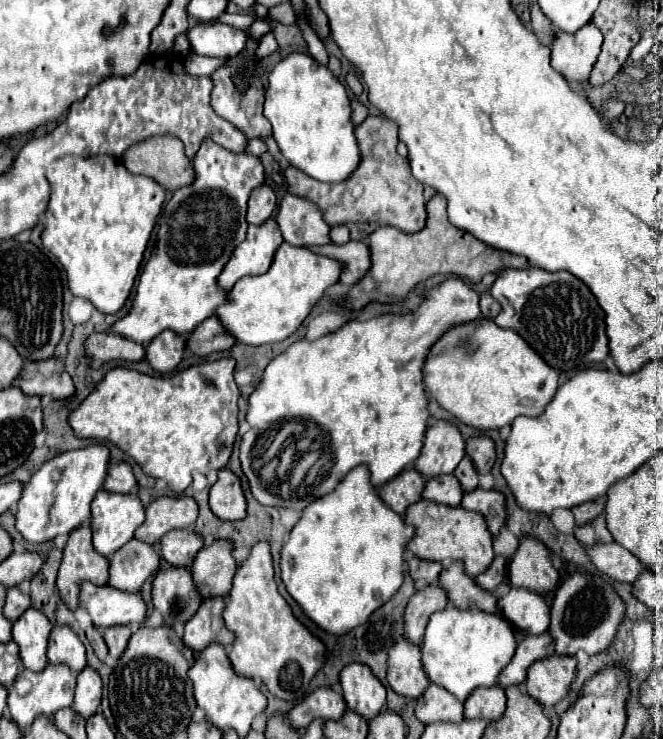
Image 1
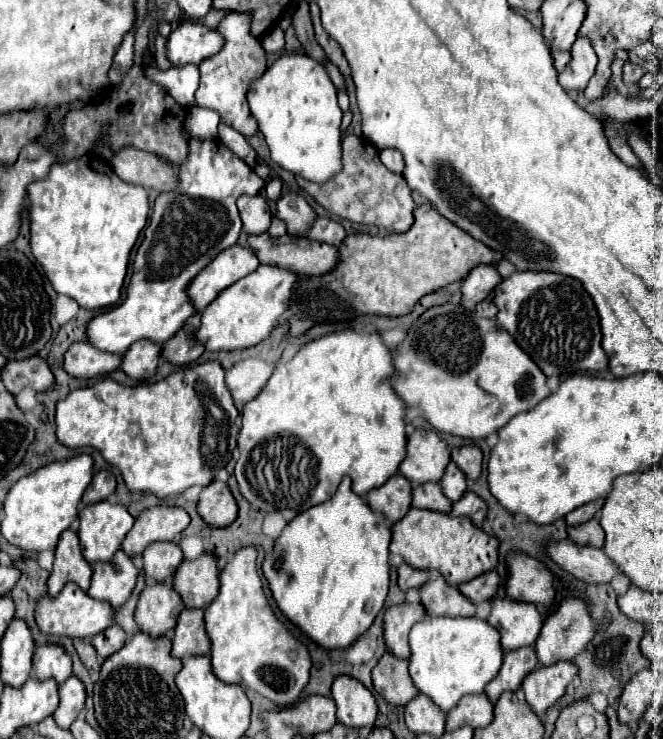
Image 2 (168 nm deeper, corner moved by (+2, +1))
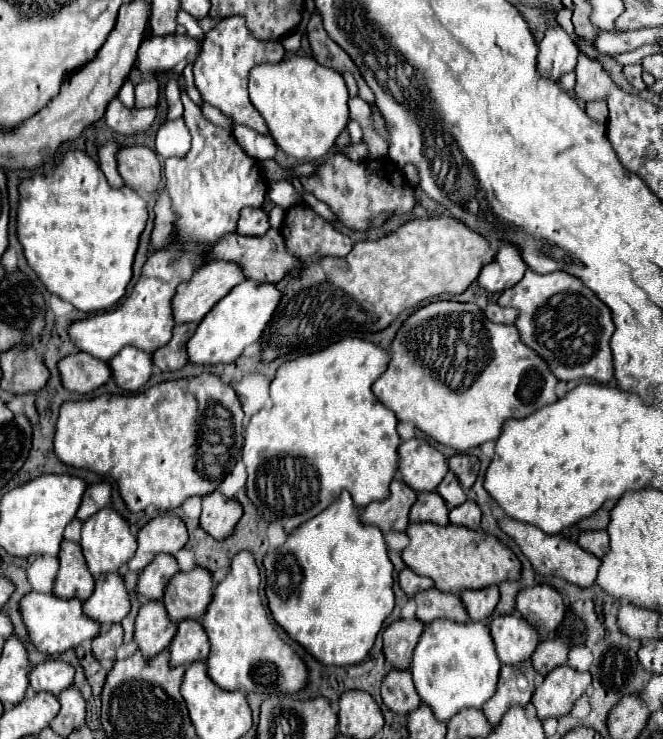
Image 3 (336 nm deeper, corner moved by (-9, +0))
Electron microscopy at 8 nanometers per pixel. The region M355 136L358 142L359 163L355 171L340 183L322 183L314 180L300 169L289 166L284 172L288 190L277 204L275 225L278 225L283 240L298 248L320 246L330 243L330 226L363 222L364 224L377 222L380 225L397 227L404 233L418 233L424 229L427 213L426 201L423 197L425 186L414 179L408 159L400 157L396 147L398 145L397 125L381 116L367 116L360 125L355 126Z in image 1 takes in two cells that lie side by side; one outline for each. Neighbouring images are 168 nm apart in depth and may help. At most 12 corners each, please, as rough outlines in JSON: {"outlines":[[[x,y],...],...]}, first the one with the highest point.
{"outlines":[[[397,125],[355,126],[359,163],[340,183],[289,166],[287,192],[330,226],[424,229],[425,186],[396,150]],[[289,192],[275,225],[298,248],[330,243],[318,205]]]}

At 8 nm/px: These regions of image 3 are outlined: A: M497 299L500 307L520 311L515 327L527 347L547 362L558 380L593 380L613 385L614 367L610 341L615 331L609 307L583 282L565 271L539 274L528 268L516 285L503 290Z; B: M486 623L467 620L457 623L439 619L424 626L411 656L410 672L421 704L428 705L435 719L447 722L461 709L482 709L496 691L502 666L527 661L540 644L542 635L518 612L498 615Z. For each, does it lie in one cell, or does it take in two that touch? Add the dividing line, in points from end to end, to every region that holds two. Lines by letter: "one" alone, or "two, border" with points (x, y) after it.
A: one
B: two, border (489, 629), (496, 657), (502, 665)

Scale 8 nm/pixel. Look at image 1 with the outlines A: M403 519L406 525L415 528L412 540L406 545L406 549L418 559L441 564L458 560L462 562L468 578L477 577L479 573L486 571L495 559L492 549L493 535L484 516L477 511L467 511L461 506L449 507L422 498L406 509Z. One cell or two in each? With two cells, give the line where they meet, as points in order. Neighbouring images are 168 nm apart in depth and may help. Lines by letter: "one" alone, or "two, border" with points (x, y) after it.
A: one

